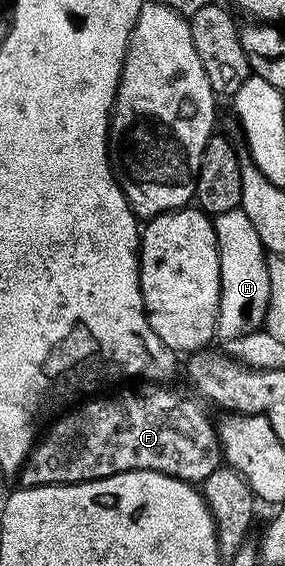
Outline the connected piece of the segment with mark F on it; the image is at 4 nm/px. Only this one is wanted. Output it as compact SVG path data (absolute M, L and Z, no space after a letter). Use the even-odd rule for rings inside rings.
M132 384L129 386L132 386L129 390L120 390L117 394L105 393L103 396L89 397L75 408L61 413L39 435L36 445L32 447L27 460L20 467L19 485L24 488L73 486L79 482L102 480L131 470L162 472L183 482L204 483L206 476L210 476L210 472L214 472L222 464L220 435L214 422L208 419L207 412L194 399L171 390L171 385Z

